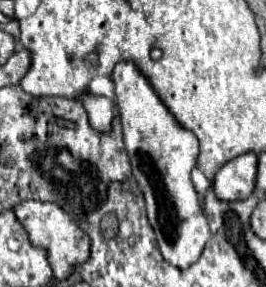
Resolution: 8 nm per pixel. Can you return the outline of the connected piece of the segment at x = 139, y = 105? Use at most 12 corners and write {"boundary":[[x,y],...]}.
{"boundary":[[132,63],[112,81],[132,175],[170,265],[210,239],[198,139]]}

